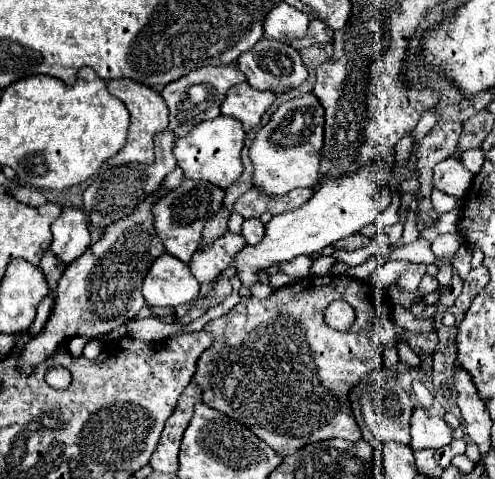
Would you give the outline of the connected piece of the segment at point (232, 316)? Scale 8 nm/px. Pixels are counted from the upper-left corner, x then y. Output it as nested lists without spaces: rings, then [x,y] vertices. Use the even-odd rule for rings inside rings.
[[[326,275],[326,277],[306,277],[306,279],[302,279],[302,281],[296,281],[296,283],[288,285],[288,287],[282,287],[282,289],[274,291],[272,297],[266,299],[266,301],[260,301],[260,299],[256,299],[256,297],[242,299],[228,315],[210,321],[210,323],[204,327],[204,331],[208,331],[208,333],[212,335],[212,345],[200,355],[200,359],[198,359],[198,363],[196,363],[198,369],[196,369],[196,373],[194,373],[194,381],[202,387],[202,401],[204,401],[208,407],[218,409],[218,411],[226,413],[228,417],[232,417],[232,419],[244,423],[248,429],[252,429],[252,431],[256,433],[256,437],[260,437],[264,443],[268,443],[268,445],[270,445],[278,455],[282,455],[282,457],[292,455],[294,451],[298,451],[298,449],[304,447],[306,443],[314,443],[314,441],[336,439],[336,437],[346,439],[346,441],[352,441],[352,443],[360,441],[360,439],[362,439],[362,433],[360,433],[360,429],[358,429],[358,425],[356,425],[356,421],[354,421],[354,413],[352,413],[350,401],[348,401],[348,391],[350,391],[360,379],[366,379],[368,373],[370,373],[372,369],[376,369],[376,367],[382,365],[382,345],[396,347],[398,339],[404,337],[404,341],[406,341],[414,351],[428,351],[428,353],[432,353],[434,347],[436,347],[436,343],[438,343],[438,337],[436,337],[434,331],[428,331],[428,333],[412,333],[412,331],[404,331],[404,329],[400,329],[400,327],[394,325],[394,321],[390,319],[392,303],[390,303],[390,299],[388,299],[386,289],[384,289],[384,309],[378,309],[378,307],[376,307],[376,299],[374,299],[374,297],[360,297],[360,295],[374,295],[374,293],[372,293],[372,289],[370,289],[368,285],[364,285],[364,283],[356,281],[356,279],[342,277],[342,275],[338,275],[338,277],[336,277],[336,275]],[[334,299],[344,299],[344,301],[348,301],[348,303],[352,305],[352,309],[356,311],[356,321],[354,321],[354,325],[352,325],[346,333],[340,333],[340,331],[336,331],[336,329],[332,329],[332,327],[328,327],[328,325],[324,323],[324,311],[326,311],[328,303],[332,303]]]

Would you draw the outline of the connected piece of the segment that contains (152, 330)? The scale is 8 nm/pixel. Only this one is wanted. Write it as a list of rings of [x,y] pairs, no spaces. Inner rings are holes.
[[[155,317],[133,320],[128,325],[128,336],[144,342],[161,341],[179,334],[184,326],[173,322],[167,324]]]

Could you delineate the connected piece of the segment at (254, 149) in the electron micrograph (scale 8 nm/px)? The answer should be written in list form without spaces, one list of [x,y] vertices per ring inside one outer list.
[[[306,93],[296,99],[284,101],[276,113],[270,117],[270,121],[260,127],[256,133],[252,145],[250,145],[250,159],[254,165],[254,177],[252,177],[252,187],[258,189],[262,195],[286,195],[296,187],[308,187],[314,189],[320,181],[320,155],[318,151],[322,149],[322,139],[324,139],[324,109],[318,103],[316,95]]]

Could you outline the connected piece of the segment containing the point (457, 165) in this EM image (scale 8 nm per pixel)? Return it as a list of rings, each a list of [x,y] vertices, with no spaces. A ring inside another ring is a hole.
[[[456,155],[440,161],[434,167],[434,187],[456,199],[462,199],[466,195],[468,187],[472,185],[472,179],[474,173],[470,173]]]

